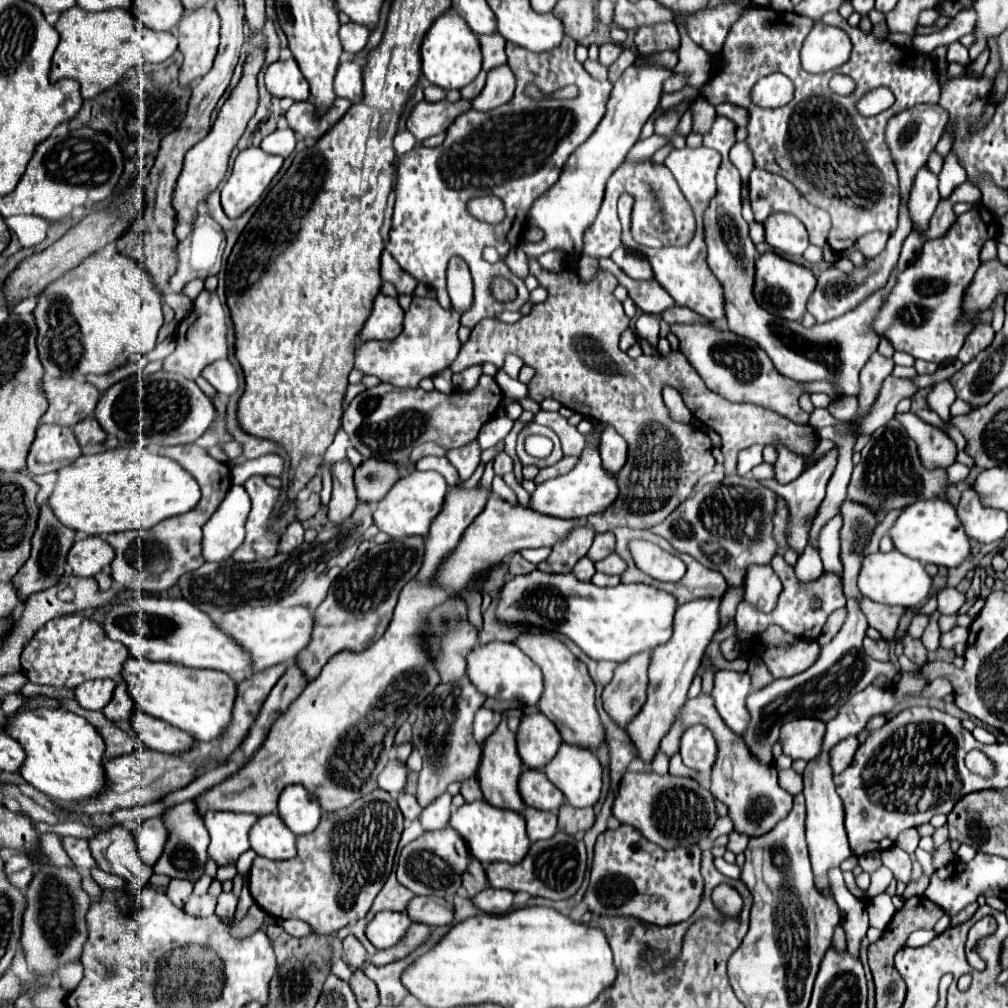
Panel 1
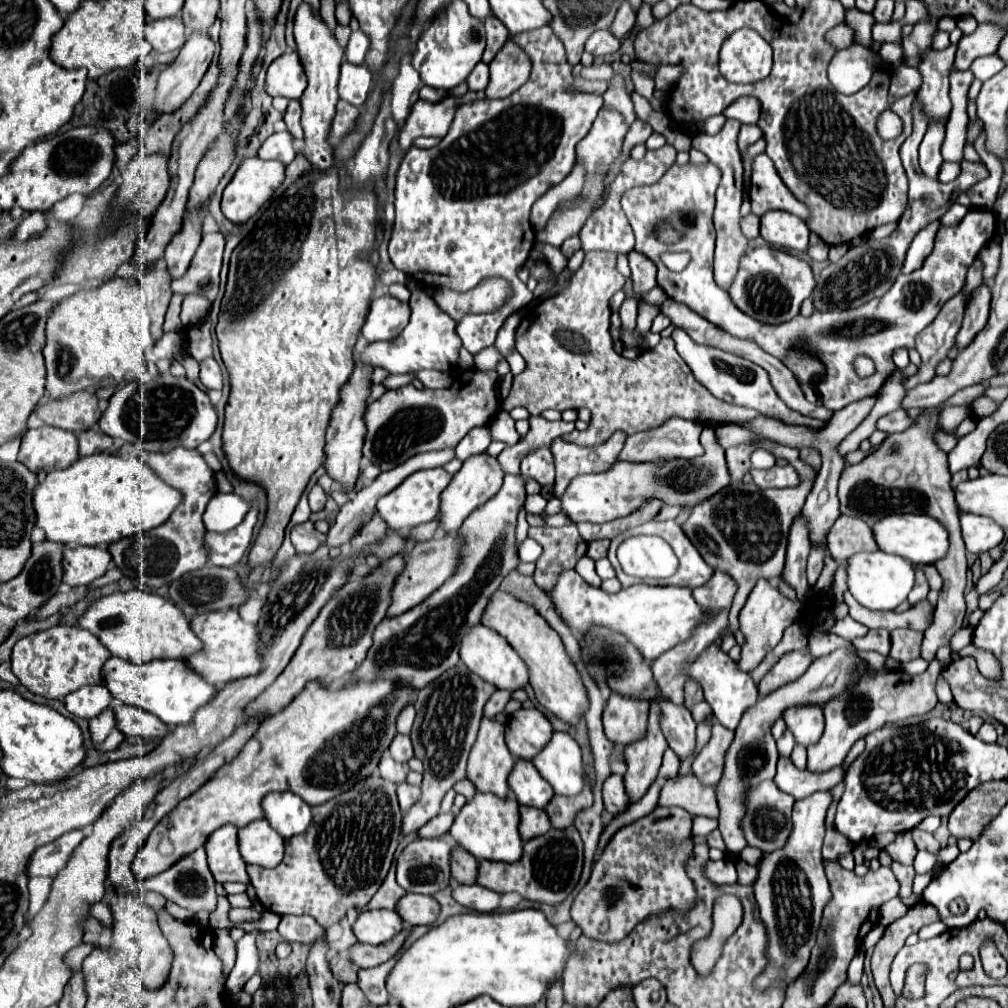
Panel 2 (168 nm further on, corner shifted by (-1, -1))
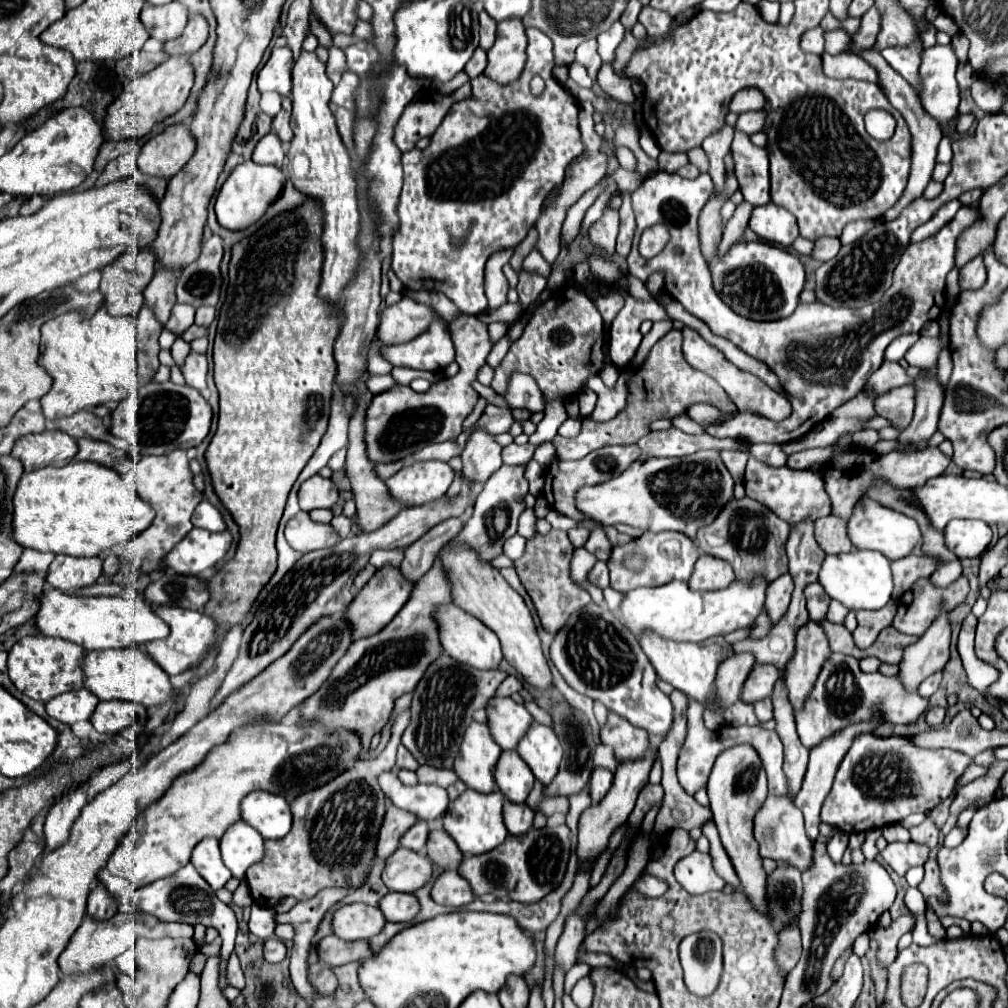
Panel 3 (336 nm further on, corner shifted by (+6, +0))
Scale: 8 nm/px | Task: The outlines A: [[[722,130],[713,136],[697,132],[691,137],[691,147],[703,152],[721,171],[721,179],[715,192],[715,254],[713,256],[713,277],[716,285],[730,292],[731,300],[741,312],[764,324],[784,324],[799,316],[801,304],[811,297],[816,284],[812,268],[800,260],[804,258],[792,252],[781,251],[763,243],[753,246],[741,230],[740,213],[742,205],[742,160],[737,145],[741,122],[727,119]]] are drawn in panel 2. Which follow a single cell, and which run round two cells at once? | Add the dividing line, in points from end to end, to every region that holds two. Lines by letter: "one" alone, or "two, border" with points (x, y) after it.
A: two, border (752, 245), (739, 260), (739, 267), (729, 287), (730, 291)

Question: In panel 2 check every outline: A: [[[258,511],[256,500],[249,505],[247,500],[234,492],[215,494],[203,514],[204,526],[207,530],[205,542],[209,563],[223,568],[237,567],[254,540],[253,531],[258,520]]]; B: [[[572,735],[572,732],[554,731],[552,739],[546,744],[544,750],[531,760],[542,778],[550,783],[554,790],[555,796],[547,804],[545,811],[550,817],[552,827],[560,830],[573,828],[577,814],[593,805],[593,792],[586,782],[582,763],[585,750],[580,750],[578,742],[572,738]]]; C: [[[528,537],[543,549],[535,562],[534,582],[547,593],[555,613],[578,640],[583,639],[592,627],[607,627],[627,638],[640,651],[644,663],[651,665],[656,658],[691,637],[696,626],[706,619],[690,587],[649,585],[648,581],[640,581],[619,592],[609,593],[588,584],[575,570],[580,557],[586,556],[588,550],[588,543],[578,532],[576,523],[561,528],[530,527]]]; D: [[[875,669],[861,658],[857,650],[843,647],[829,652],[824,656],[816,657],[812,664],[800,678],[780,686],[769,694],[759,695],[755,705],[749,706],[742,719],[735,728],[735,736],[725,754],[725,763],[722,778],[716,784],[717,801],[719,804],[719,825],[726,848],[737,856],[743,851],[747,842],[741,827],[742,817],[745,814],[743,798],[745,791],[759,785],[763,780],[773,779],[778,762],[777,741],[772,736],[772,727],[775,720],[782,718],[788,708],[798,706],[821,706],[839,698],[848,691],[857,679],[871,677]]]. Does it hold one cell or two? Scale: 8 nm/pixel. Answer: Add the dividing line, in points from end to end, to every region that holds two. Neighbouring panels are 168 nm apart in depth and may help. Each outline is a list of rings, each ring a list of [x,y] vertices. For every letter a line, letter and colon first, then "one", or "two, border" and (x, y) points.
A: two, border (250, 505), (242, 520), (225, 533), (207, 532)
B: two, border (586, 782), (581, 792), (577, 795), (555, 795)
C: two, border (574, 569), (564, 569), (557, 576), (553, 586), (546, 592)
D: one

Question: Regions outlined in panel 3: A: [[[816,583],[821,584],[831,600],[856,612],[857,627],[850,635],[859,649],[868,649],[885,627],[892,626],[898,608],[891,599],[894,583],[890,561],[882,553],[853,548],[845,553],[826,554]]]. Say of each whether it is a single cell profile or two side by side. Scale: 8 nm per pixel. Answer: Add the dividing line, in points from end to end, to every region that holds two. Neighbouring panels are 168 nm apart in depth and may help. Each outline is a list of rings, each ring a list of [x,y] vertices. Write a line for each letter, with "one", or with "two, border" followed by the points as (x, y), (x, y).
A: two, border (891, 600), (877, 610), (859, 609), (856, 612)

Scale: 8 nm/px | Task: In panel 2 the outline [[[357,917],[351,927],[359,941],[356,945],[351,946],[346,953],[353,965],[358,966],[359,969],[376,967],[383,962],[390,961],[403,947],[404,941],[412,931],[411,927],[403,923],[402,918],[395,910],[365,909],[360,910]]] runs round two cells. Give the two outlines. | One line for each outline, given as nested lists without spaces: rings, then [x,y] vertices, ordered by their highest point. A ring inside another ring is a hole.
[[[360,910],[351,926],[360,943],[377,946],[399,934],[405,923],[395,910]]]
[[[405,926],[394,938],[388,939],[388,942],[377,946],[363,944],[358,941],[357,944],[351,946],[346,953],[349,955],[349,959],[353,965],[358,966],[359,969],[379,966],[383,962],[390,961],[390,959],[397,954],[403,947],[406,938],[410,936],[411,931],[411,927]]]

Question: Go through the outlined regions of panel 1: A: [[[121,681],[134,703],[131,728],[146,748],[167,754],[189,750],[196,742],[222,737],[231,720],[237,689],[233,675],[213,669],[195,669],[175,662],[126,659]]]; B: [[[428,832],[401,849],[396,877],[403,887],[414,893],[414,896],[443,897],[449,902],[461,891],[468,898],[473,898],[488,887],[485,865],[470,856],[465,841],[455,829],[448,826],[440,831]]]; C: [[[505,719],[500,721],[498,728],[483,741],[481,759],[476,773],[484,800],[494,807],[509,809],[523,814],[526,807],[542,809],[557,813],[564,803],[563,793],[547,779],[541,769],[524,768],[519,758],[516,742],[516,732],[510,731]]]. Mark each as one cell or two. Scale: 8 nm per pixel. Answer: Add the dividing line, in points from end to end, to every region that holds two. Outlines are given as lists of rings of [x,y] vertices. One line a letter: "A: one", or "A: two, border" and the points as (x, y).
A: two, border (135, 709), (182, 729), (196, 741)
B: two, border (470, 856), (466, 869), (461, 875), (462, 890)
C: two, border (524, 768), (518, 777), (517, 787), (522, 802), (526, 806)

